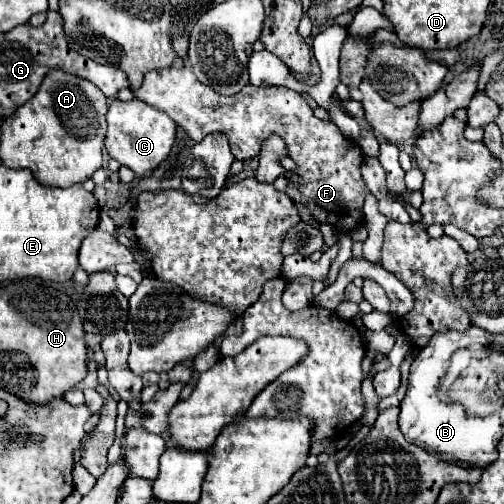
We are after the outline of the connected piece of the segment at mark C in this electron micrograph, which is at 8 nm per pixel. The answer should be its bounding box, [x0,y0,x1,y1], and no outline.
[105,99,177,177]

